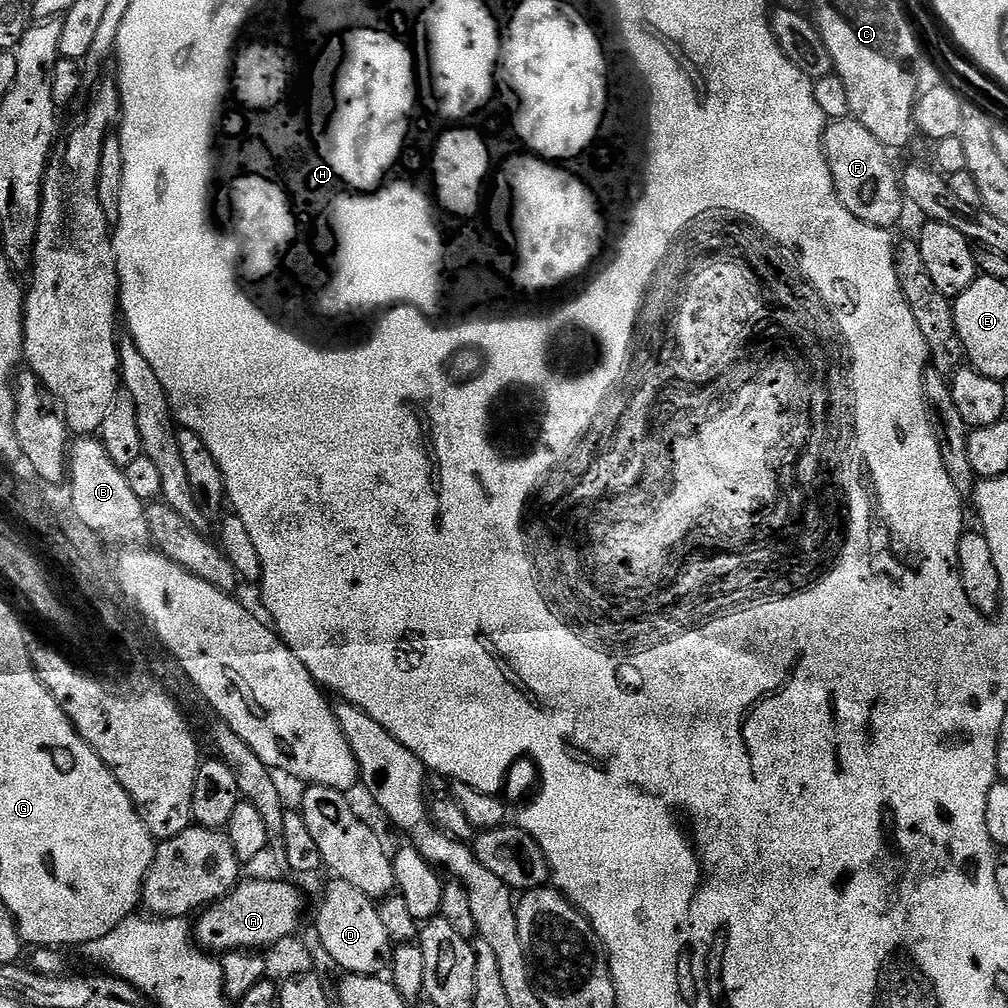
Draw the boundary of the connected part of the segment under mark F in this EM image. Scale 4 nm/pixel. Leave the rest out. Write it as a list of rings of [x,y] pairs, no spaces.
[[[851,118],[829,123],[824,129],[824,152],[832,171],[832,181],[841,202],[862,222],[875,228],[892,230],[906,209],[902,176],[892,165],[889,149],[885,148],[866,126]]]

